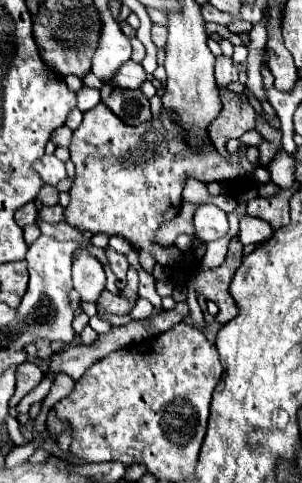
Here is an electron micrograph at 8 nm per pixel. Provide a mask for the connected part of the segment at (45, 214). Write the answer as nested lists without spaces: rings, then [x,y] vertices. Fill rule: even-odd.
[[[61,205],[41,207],[41,209],[39,209],[39,217],[41,217],[43,221],[49,221],[49,223],[65,223],[65,213],[63,213],[63,207],[61,207]]]

